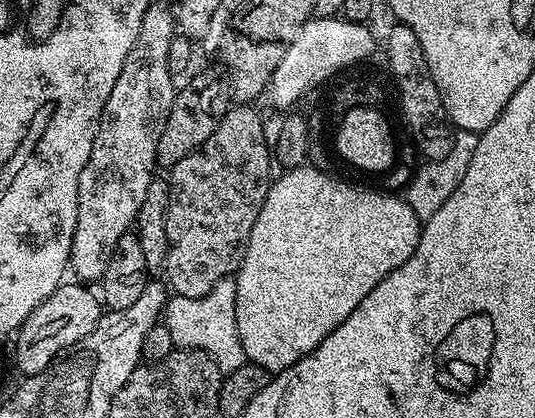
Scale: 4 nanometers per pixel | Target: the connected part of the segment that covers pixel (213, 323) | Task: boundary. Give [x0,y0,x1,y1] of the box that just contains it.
[164,277,247,376]

